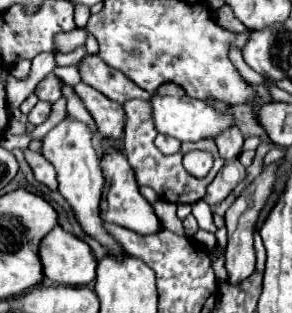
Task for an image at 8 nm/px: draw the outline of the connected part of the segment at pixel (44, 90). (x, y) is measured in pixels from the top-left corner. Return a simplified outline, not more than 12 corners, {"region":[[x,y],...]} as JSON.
{"region":[[49,74],[37,84],[39,100],[53,104],[61,98],[61,82]]}

